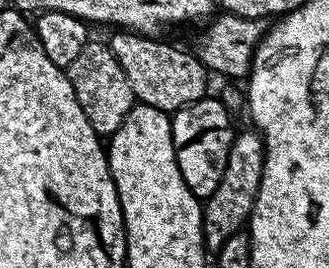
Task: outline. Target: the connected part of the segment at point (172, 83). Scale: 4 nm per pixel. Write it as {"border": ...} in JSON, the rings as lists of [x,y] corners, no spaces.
{"border":[[[115,31],[109,38],[109,44],[113,55],[117,59],[117,63],[121,63],[121,71],[125,71],[125,79],[129,79],[129,87],[133,91],[136,102],[140,105],[148,105],[149,107],[157,107],[161,112],[174,115],[179,109],[184,109],[187,105],[193,104],[195,101],[202,101],[204,97],[208,96],[209,89],[207,89],[207,77],[209,78],[209,71],[202,63],[200,63],[198,56],[194,52],[186,53],[183,49],[178,49],[175,45],[170,45],[169,42],[163,41],[167,39],[160,39],[159,37],[145,37],[142,33],[132,33],[130,31]]]}

